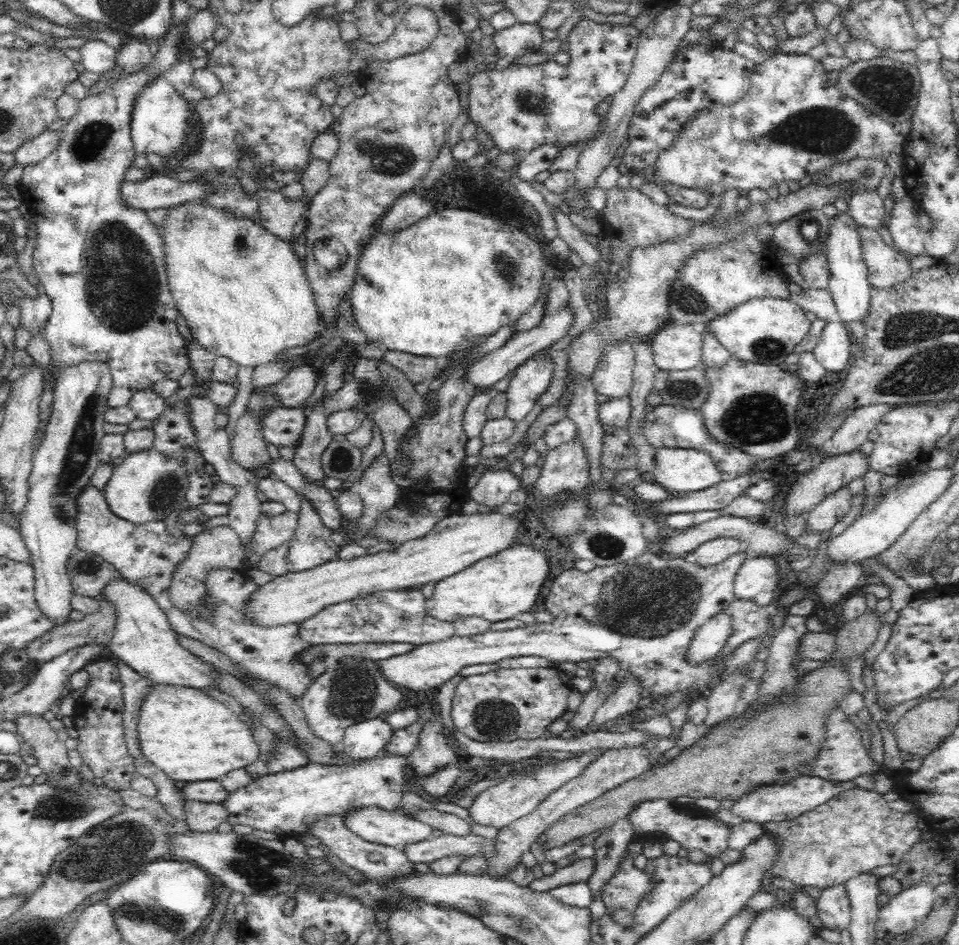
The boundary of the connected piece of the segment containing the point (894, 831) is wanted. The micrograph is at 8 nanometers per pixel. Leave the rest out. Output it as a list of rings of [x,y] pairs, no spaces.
[[[857,786],[842,790],[816,808],[808,810],[794,820],[784,822],[763,822],[762,829],[776,837],[782,845],[782,852],[772,866],[772,874],[788,878],[800,887],[811,886],[824,889],[844,885],[850,878],[886,865],[896,865],[902,856],[920,841],[921,830],[918,822],[921,815],[917,811],[902,813],[890,809],[879,792],[868,791]]]

